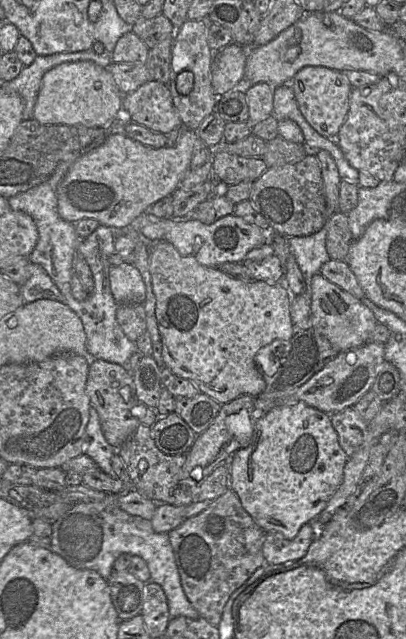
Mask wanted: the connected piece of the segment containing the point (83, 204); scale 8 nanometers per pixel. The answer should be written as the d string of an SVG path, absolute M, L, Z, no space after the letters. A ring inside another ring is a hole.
M187 129L173 147L152 148L128 137L121 130L109 131L105 141L89 153L79 157L57 187L58 212L62 219L76 223L84 218L97 220L112 229L129 226L150 206L172 195L184 177L198 139L195 130Z

